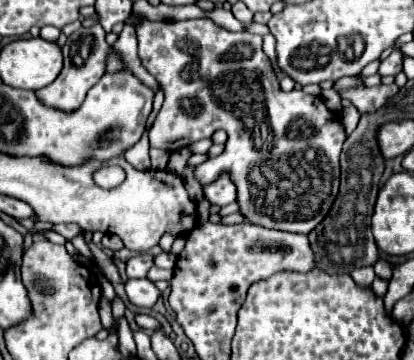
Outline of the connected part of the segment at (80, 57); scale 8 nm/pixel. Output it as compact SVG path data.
M100 23L92 25L92 27L82 27L76 33L72 33L66 41L66 45L62 47L62 55L64 55L64 67L60 71L60 75L48 85L42 87L40 91L36 91L36 97L46 105L46 107L56 107L62 109L64 113L72 113L76 109L80 109L80 105L86 99L86 93L92 85L96 85L100 81L100 77L104 75L104 59L106 53L110 49L110 45L104 41L106 31L102 29Z

